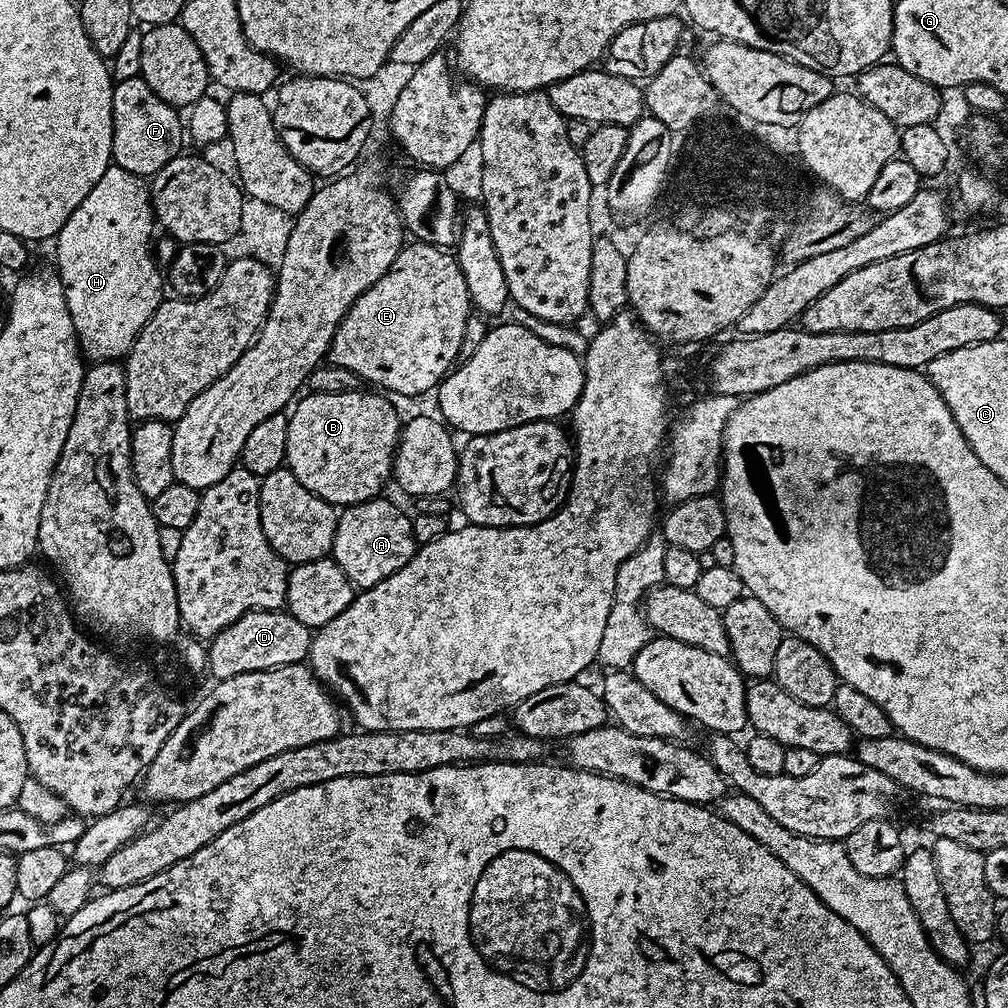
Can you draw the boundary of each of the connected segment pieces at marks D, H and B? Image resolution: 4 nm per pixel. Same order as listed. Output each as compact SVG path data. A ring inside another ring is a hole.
M258 610L257 612L247 612L238 618L226 630L222 630L212 637L206 648L206 668L212 671L213 681L234 678L234 674L250 674L251 672L261 672L271 668L281 668L287 664L302 664L308 659L308 651L312 645L313 629L308 628L298 618L294 618L287 610Z
M109 166L106 174L102 174L102 178L94 182L90 194L82 198L74 214L66 218L66 226L62 226L62 230L54 237L54 267L60 273L60 281L66 294L66 306L70 306L74 322L76 339L83 345L83 355L89 361L119 361L127 357L136 335L146 326L154 310L158 310L162 299L162 272L150 247L154 240L152 228L154 229L152 197L145 177L130 174L130 170Z
M361 390L322 394L309 391L308 396L301 395L295 401L288 416L286 466L294 474L294 478L298 478L302 486L306 486L306 490L318 494L318 498L333 506L361 504L377 499L383 493L380 491L383 490L384 483L387 480L389 483L392 476L392 462L396 459L396 444L400 440L402 419L396 413L395 406L388 401L391 399L387 395L376 390L368 391L372 392Z

